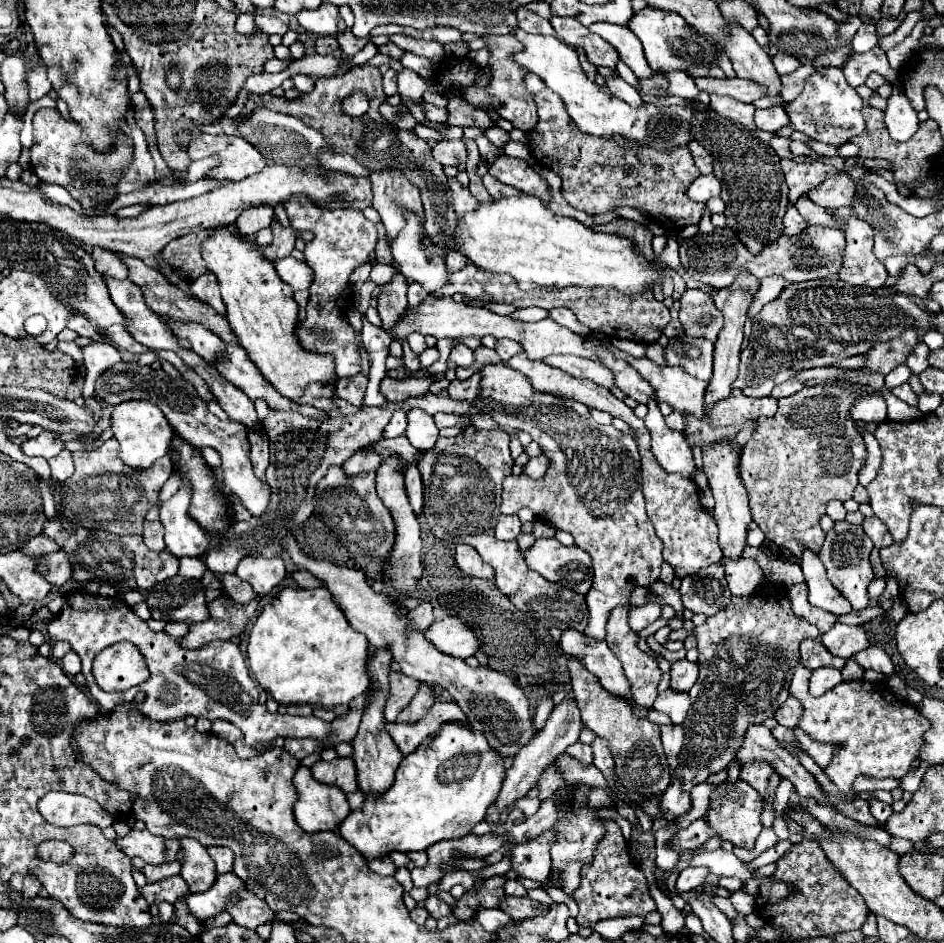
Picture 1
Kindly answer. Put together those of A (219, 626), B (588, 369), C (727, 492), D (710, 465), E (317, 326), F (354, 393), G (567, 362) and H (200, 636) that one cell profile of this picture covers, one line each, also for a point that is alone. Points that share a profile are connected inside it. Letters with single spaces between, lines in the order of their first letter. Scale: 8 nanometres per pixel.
A H
B G
C D
E
F

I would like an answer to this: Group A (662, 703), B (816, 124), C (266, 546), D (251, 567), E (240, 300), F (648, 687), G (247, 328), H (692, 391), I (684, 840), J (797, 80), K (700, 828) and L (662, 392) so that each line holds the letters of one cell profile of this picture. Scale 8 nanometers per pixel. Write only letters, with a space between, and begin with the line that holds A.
A
B
C
D
E G
F
H L
I K
J

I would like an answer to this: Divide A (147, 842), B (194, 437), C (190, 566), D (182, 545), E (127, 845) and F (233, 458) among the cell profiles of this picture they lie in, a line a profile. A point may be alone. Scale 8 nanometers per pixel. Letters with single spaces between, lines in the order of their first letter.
A E
B F
C
D

